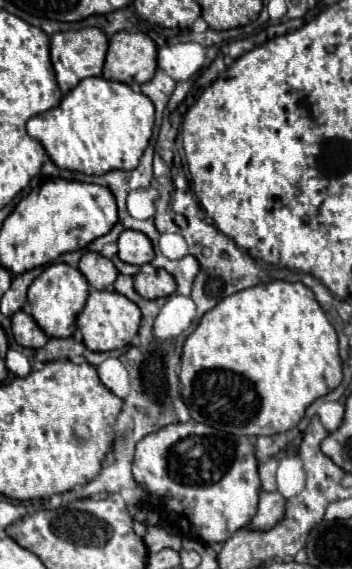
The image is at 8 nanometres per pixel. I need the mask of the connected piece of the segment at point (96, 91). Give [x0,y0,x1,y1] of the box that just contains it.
[27,78,153,176]

